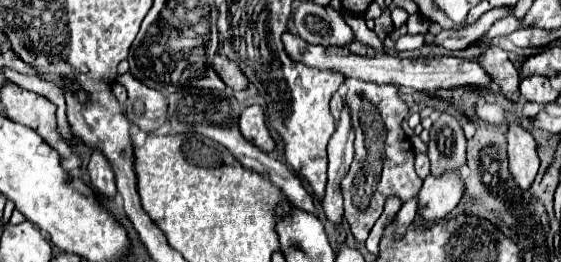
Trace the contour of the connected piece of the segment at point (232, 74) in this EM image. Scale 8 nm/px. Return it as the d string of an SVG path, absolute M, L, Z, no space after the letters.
M215 53L213 67L215 67L215 73L223 79L223 83L233 87L235 91L247 87L247 77L241 73L241 69L235 65L235 61L227 59L223 53Z

